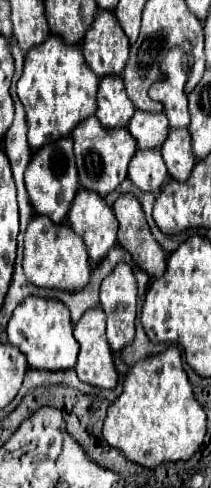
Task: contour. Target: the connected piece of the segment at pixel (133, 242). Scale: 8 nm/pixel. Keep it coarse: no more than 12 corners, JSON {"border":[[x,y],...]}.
{"border":[[120,194],[118,244],[160,278],[166,254],[150,234],[138,198]]}

